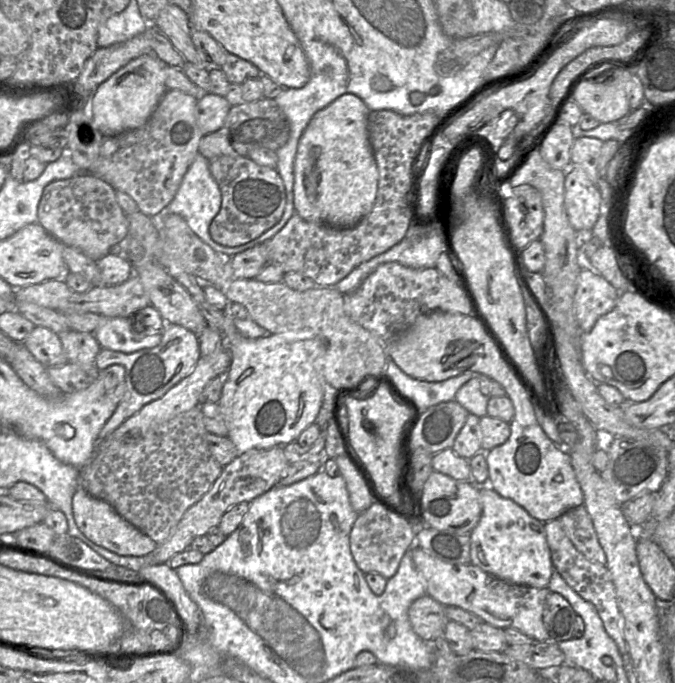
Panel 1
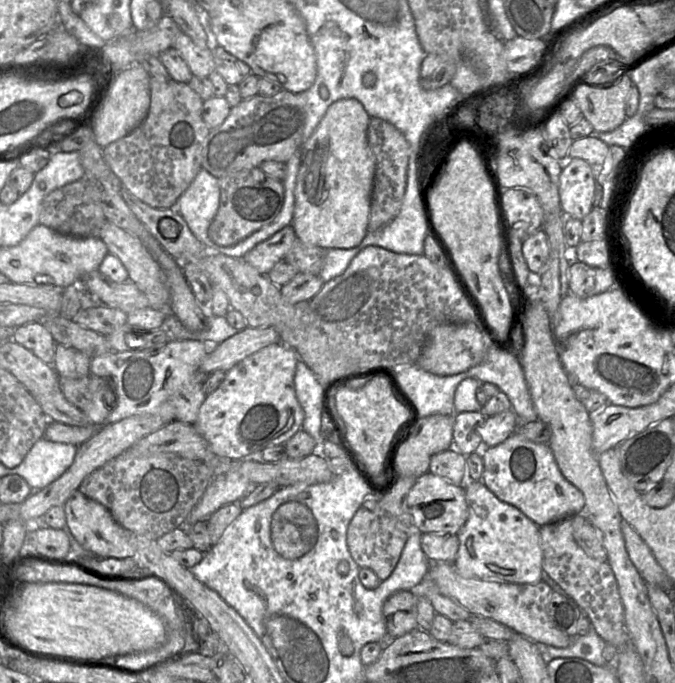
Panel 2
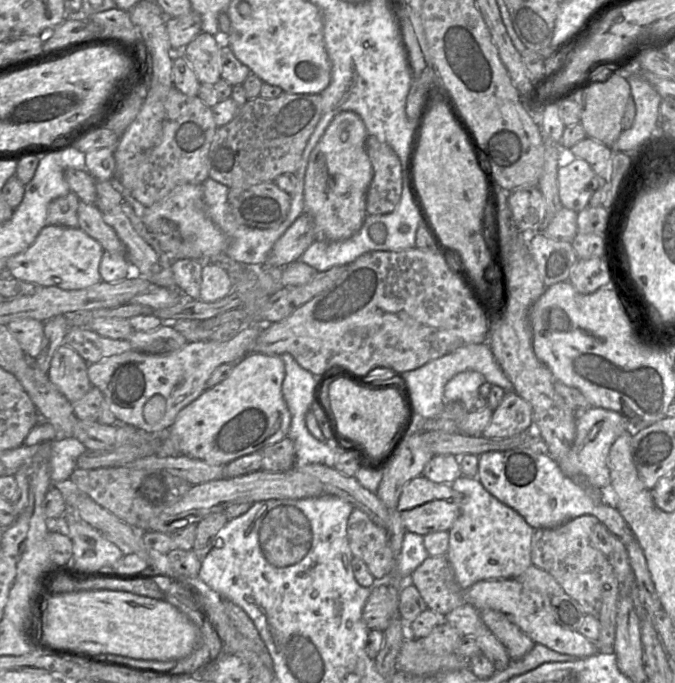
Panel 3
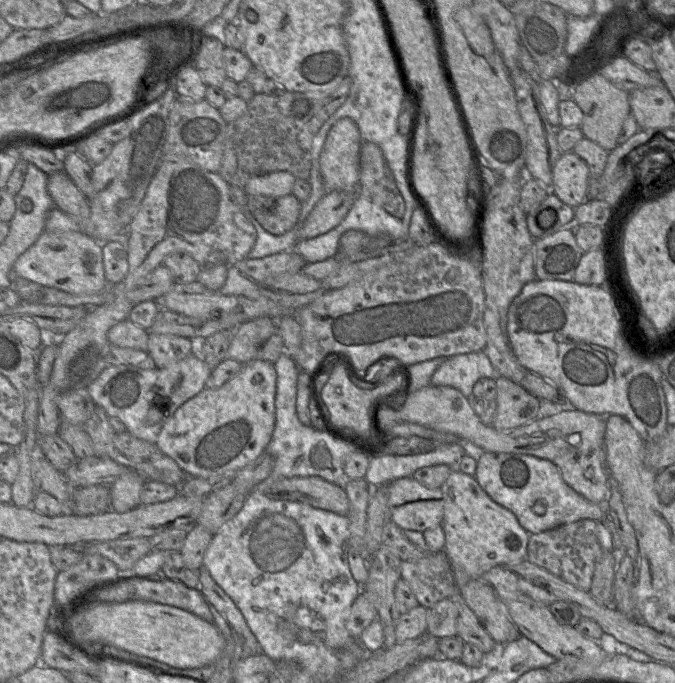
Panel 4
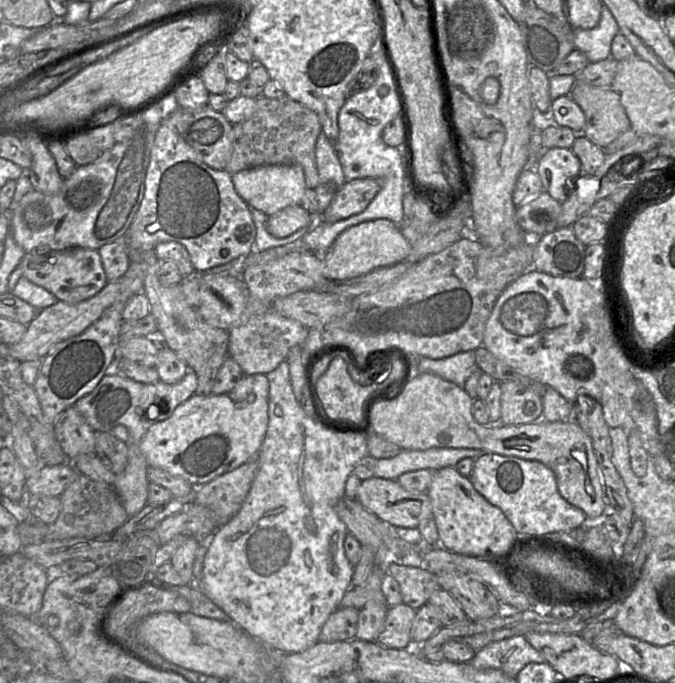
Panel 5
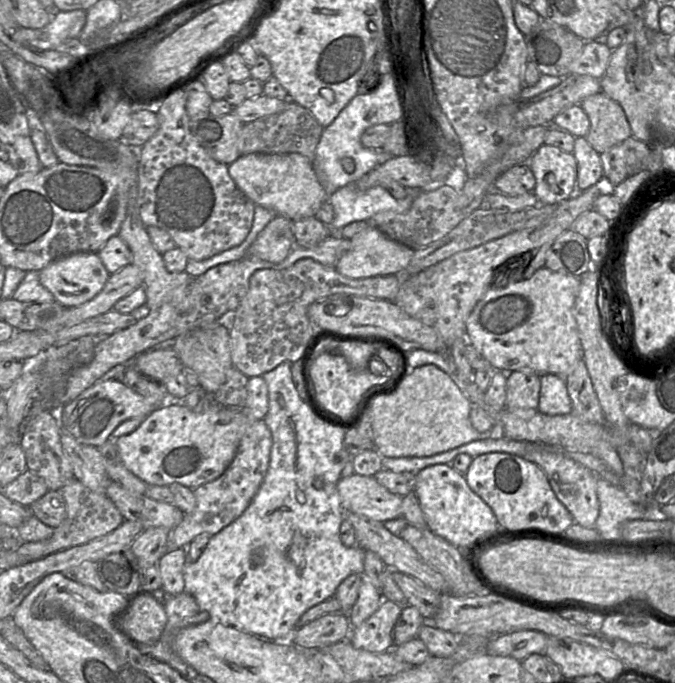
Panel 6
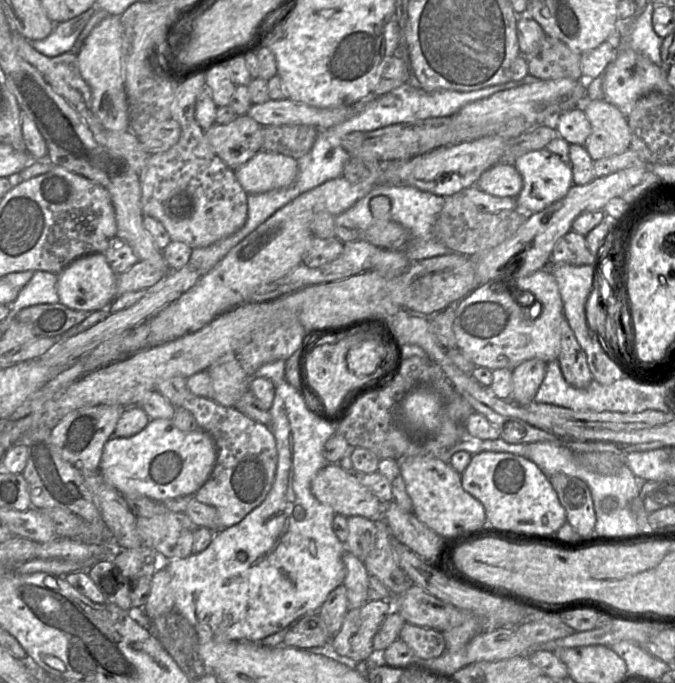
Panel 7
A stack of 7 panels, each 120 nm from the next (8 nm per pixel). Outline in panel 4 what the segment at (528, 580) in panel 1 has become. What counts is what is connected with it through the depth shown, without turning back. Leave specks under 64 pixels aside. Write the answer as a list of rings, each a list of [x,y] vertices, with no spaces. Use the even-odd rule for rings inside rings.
[[[452,471],[440,488],[444,498],[444,517],[441,525],[445,534],[443,552],[451,564],[458,592],[470,580],[481,579],[484,573],[497,565],[517,564],[526,559],[530,534],[522,528],[510,510],[497,504],[488,496],[474,476]]]

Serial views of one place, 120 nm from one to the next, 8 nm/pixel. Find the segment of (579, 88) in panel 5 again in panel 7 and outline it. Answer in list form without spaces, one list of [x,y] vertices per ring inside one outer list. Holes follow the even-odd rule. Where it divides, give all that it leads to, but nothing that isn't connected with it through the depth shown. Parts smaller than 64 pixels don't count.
[[[599,99],[586,100],[582,108],[591,125],[591,135],[584,146],[594,162],[629,149],[631,132],[627,118],[616,106]]]

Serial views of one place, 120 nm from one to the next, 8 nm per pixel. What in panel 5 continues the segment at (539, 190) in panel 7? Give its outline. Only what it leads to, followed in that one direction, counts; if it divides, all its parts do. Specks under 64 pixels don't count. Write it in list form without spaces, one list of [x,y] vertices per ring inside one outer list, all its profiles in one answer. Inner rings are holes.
[[[569,148],[543,150],[537,160],[537,173],[544,191],[563,203],[572,194],[576,179],[581,175],[581,162]]]

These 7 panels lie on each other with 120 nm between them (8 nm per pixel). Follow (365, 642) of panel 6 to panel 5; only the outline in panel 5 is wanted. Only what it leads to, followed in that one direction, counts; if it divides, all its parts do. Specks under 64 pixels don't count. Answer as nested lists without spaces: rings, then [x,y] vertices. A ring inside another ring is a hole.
[[[402,603],[389,607],[377,643],[389,649],[412,648],[411,628],[416,610]]]

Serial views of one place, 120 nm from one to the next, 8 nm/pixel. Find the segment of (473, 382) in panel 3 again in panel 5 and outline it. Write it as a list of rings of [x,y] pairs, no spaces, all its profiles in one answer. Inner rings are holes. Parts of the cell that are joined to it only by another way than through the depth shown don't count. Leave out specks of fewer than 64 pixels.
[[[474,351],[459,352],[441,359],[422,357],[414,373],[433,373],[463,387],[471,373],[477,368]]]

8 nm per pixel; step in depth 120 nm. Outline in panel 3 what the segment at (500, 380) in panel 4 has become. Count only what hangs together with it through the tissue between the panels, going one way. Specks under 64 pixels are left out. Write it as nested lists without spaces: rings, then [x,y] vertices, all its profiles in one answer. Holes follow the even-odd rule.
[[[512,390],[506,391],[482,436],[509,438],[531,429],[533,429],[532,407]]]

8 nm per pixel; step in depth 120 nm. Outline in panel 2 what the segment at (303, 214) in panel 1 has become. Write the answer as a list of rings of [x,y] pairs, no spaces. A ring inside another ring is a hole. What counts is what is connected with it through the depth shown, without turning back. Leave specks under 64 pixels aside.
[[[354,98],[340,99],[330,105],[310,138],[301,144],[301,159],[294,190],[291,226],[303,243],[324,249],[350,249],[360,245],[368,232],[376,159],[368,144],[370,116]]]

